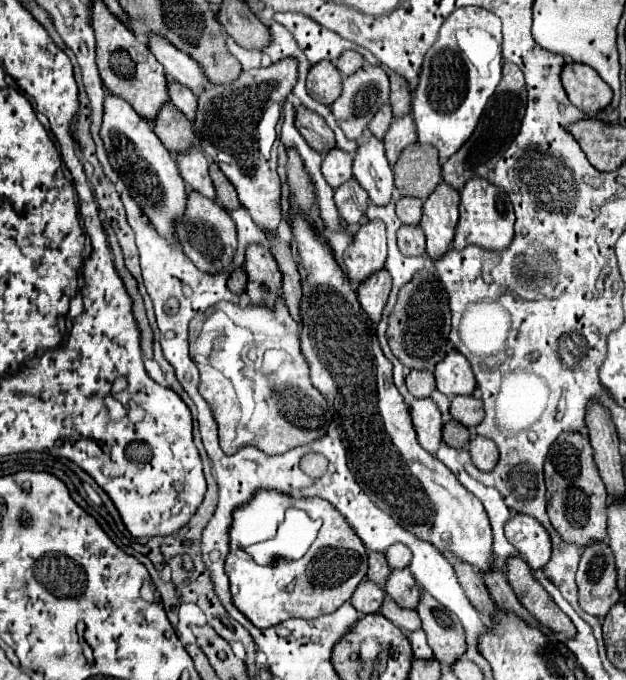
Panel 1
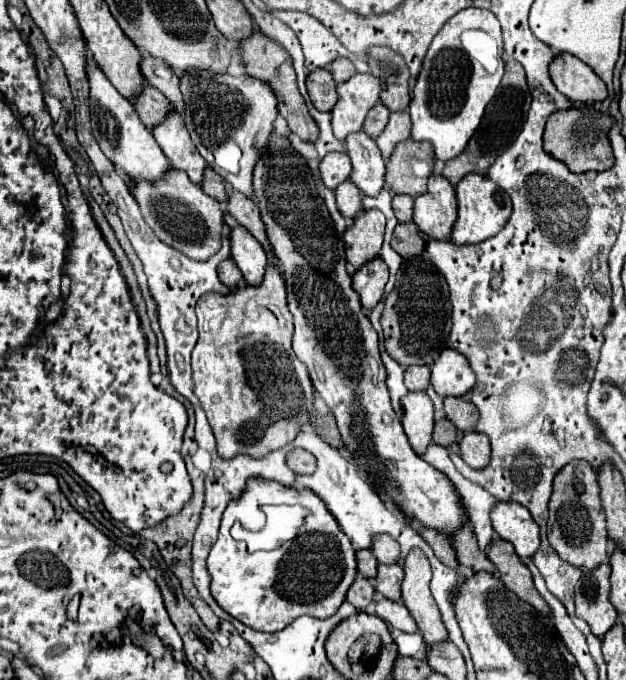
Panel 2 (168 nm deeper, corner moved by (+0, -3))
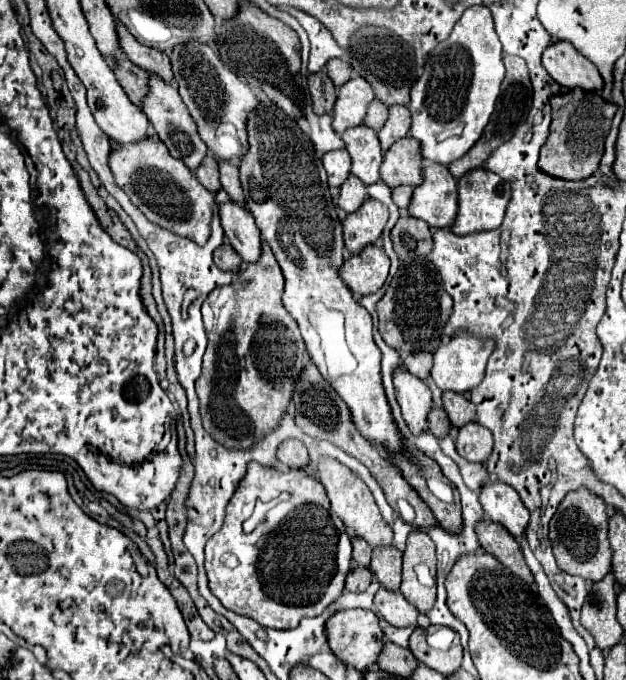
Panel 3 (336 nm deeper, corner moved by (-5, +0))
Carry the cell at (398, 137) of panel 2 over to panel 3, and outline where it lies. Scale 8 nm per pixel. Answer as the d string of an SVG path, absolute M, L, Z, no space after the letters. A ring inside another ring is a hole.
M389 106L389 118L387 118L385 126L377 132L383 152L387 152L393 142L397 142L399 138L407 136L409 134L409 126L411 126L409 108L407 106Z

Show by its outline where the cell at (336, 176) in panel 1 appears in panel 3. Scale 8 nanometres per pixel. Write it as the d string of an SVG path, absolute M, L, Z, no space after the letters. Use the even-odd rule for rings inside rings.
M333 150L323 156L323 166L329 176L331 186L341 186L351 170L351 158L347 150Z

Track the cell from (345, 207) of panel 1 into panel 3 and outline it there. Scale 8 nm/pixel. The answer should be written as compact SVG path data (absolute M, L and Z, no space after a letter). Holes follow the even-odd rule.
M349 176L343 186L341 186L341 194L339 194L339 208L343 208L345 212L355 212L361 202L367 198L367 186L357 178L357 176Z

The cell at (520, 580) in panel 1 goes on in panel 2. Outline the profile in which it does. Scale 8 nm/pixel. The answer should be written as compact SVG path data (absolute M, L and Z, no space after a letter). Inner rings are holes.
M496 539L492 543L492 549L488 551L488 559L496 565L496 569L500 573L500 579L504 581L506 589L516 593L522 601L530 603L538 613L550 615L548 603L536 591L528 567L520 561L520 557L512 549L512 545L508 545L502 539Z

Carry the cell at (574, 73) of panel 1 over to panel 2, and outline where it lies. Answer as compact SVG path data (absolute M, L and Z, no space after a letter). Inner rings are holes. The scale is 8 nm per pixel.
M560 53L550 67L550 77L556 89L576 105L604 101L608 91L604 81L580 59Z

